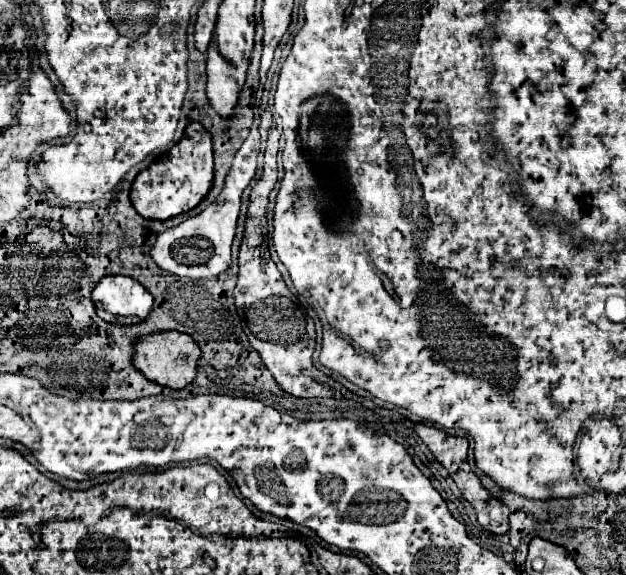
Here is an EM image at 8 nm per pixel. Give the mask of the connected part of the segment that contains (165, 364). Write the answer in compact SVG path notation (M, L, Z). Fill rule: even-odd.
M159 332L159 334L151 334L147 338L141 338L135 344L133 364L149 380L153 380L153 382L157 382L161 386L181 390L181 388L189 386L195 380L199 358L201 358L201 348L189 334L183 334L183 332Z

